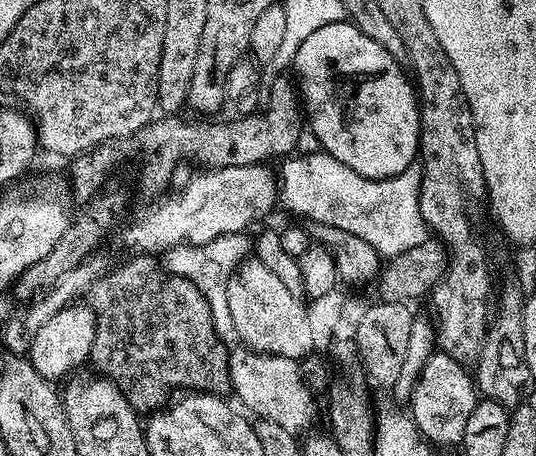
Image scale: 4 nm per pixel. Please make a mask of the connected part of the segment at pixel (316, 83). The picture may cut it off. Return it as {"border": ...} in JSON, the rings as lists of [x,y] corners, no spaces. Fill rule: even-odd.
{"border":[[[350,21],[330,23],[325,25],[325,29],[317,29],[317,33],[312,33],[311,36],[305,37],[305,41],[301,41],[301,49],[297,49],[295,54],[293,71],[303,78],[301,103],[305,108],[306,118],[309,120],[310,133],[312,131],[319,138],[318,146],[328,155],[332,155],[334,159],[341,161],[349,169],[353,169],[358,175],[363,175],[367,179],[392,179],[394,175],[400,175],[406,167],[412,166],[419,153],[419,100],[412,80],[408,78],[405,71],[405,76],[403,76],[403,71],[399,67],[401,67],[400,60],[394,59],[386,49],[376,41],[370,40],[365,33],[361,33]]]}

